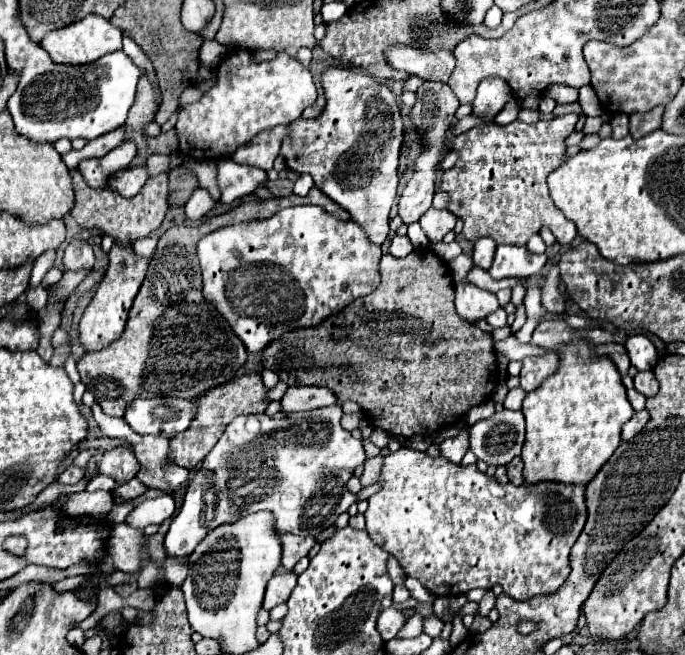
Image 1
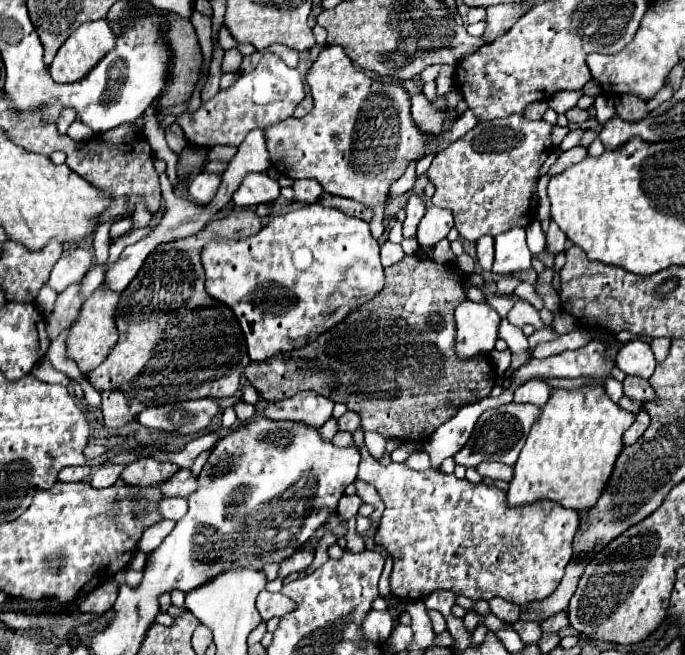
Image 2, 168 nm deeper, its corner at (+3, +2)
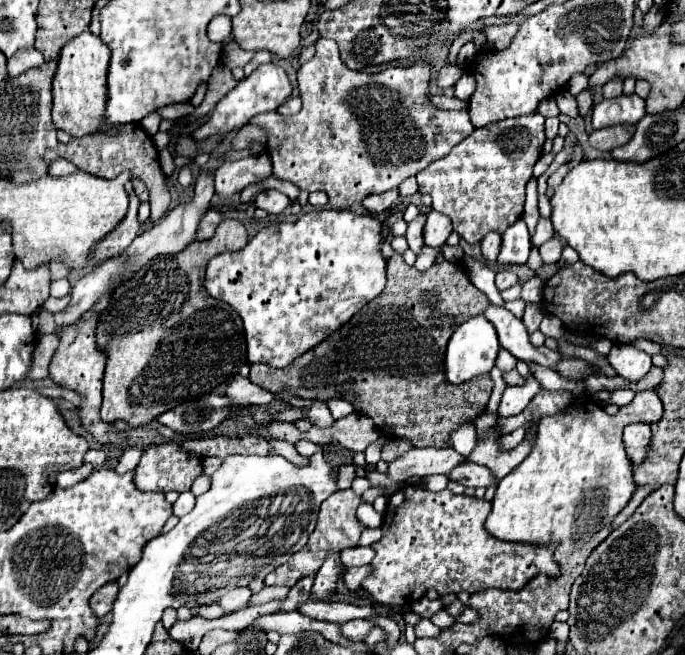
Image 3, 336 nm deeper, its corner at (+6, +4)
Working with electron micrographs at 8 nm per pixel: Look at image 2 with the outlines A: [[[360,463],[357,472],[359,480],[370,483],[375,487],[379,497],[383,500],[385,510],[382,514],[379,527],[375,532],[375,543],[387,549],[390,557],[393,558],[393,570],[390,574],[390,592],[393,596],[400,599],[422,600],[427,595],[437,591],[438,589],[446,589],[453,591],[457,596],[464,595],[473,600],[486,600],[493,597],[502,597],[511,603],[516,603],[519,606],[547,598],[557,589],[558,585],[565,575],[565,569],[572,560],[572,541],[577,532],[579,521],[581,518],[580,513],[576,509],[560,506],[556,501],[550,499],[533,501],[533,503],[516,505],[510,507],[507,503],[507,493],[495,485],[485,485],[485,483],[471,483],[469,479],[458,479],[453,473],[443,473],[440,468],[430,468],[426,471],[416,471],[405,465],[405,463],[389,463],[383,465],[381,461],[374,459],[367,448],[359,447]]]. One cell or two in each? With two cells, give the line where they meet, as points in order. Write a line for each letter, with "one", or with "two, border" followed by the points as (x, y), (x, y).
A: one

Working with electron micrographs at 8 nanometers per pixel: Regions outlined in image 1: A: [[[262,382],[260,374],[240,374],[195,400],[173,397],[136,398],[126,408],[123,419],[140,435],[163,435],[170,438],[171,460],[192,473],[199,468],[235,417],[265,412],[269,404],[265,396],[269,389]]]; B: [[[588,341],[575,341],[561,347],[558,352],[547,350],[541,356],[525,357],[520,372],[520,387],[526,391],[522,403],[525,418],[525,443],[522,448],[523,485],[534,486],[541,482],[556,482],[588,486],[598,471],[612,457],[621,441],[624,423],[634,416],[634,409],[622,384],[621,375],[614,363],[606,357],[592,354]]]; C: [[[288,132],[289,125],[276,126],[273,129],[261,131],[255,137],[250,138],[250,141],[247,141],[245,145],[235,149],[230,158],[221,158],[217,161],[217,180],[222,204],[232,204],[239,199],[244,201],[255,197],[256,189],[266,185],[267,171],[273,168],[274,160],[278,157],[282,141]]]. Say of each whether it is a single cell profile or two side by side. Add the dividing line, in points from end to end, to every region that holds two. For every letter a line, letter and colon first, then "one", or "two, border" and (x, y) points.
A: two, border (195, 400), (196, 412), (189, 427), (170, 438)
B: two, border (557, 352), (557, 370), (539, 387), (526, 394)
C: two, border (228, 158), (240, 164), (256, 166), (266, 172)

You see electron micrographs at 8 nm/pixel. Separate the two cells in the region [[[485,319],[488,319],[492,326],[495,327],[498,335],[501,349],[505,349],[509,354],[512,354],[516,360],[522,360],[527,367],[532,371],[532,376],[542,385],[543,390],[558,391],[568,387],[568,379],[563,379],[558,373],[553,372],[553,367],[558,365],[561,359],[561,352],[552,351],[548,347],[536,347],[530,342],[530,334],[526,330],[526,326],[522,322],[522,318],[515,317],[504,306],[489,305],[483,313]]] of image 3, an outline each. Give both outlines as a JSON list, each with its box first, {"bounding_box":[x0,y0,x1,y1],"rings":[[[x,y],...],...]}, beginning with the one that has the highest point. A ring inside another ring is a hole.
[{"bounding_box":[483,305,561,368],"rings":[[[489,305],[483,313],[495,327],[501,349],[512,354],[516,360],[534,362],[546,368],[558,365],[561,352],[552,351],[548,347],[536,347],[530,342],[530,334],[522,322],[522,318],[515,317],[504,306]]]},{"bounding_box":[525,362,568,391],"rings":[[[525,362],[532,371],[532,376],[542,385],[543,390],[558,391],[568,387],[568,379],[563,379],[558,373],[553,372],[553,368],[546,368],[534,362]]]}]

